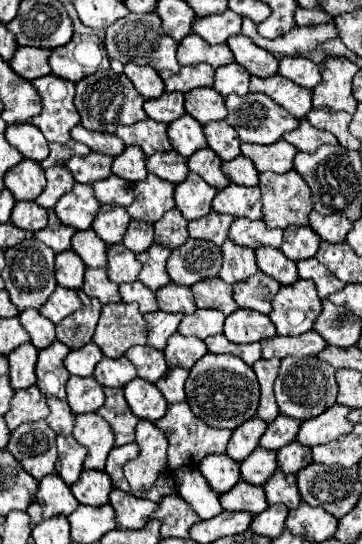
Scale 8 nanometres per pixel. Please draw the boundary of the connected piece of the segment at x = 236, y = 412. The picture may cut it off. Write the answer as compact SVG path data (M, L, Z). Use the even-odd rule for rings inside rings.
M206 354L190 370L186 396L192 412L212 428L238 428L256 414L260 400L258 378L242 358L232 354Z

